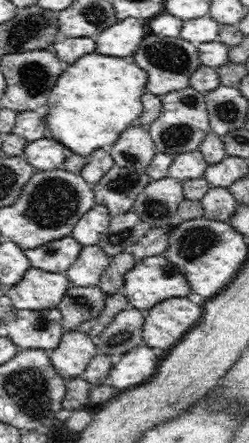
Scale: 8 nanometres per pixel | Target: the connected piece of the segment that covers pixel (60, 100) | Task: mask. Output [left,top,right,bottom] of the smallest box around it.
[44,51,148,155]

